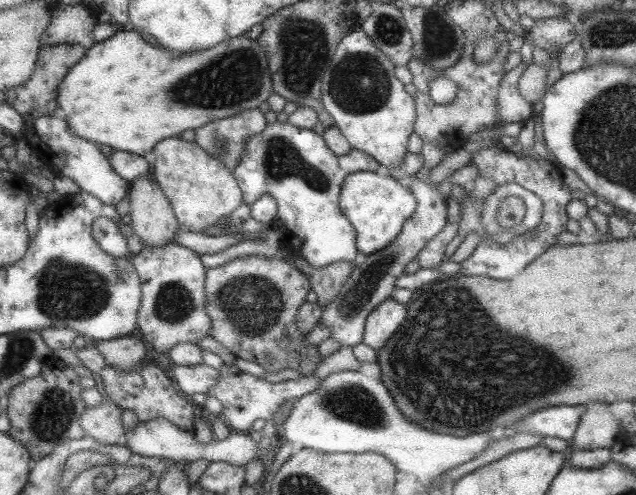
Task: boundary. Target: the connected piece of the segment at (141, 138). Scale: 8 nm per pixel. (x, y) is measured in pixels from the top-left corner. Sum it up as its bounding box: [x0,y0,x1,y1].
[55,28,272,157]

